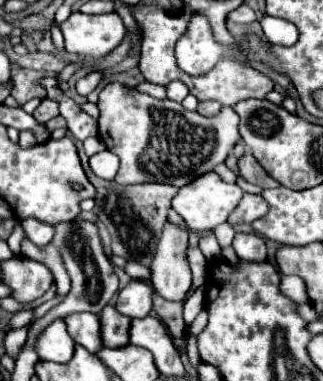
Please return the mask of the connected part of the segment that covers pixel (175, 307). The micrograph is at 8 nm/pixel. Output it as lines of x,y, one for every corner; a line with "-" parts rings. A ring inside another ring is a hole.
154,294
154,312
162,318
162,322
168,326
170,334
174,336
174,344
182,344
182,334
184,334
184,316
182,316
182,302
168,302
162,296

